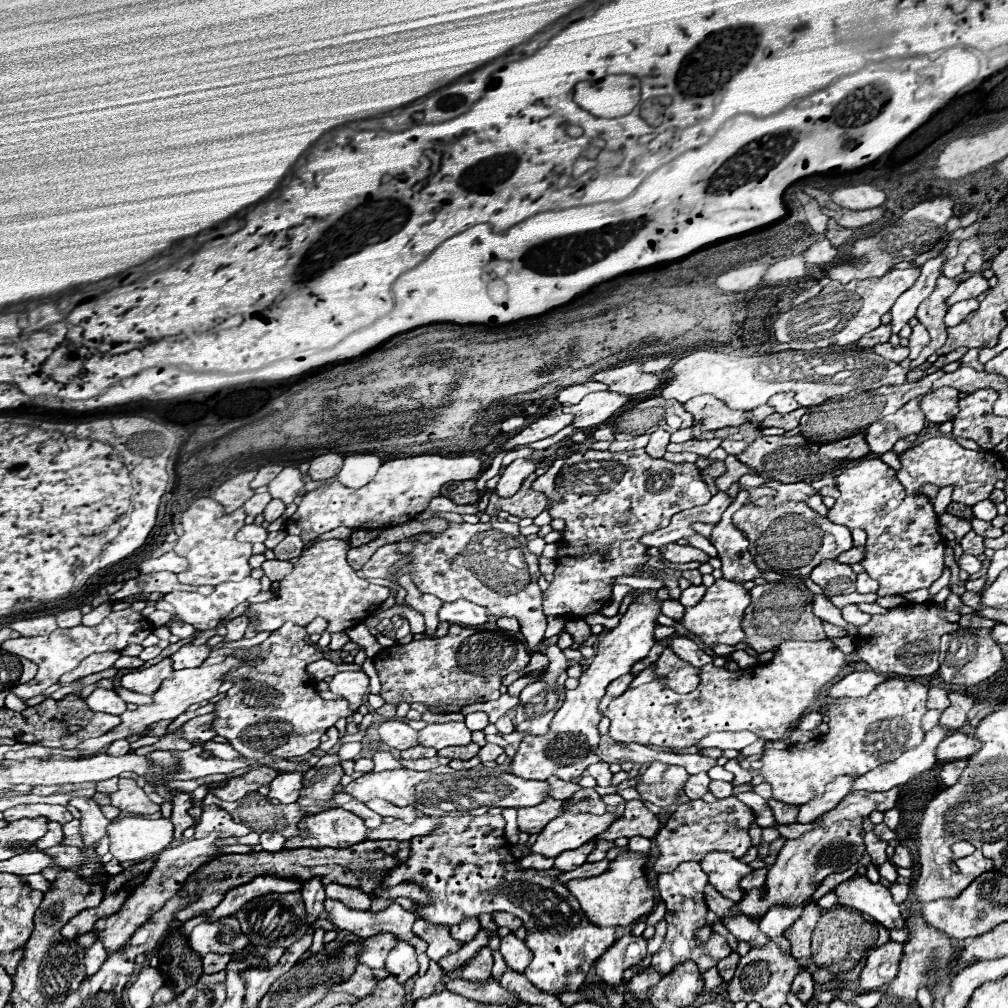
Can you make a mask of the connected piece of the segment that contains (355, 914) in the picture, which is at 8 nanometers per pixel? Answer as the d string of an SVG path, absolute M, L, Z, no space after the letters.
M326 898L324 908L330 912L330 916L328 916L330 922L334 922L342 930L352 932L358 938L370 938L380 932L392 932L398 940L412 944L418 954L426 950L424 940L416 938L416 934L412 932L412 924L414 924L416 916L412 912L404 910L396 902L380 912L372 912L372 910L360 912L360 910L350 910L336 900Z

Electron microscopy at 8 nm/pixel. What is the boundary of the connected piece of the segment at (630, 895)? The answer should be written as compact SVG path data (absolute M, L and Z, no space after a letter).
M628 852L612 860L610 868L604 874L584 880L570 880L566 886L570 894L578 898L582 912L594 926L612 926L612 928L630 926L640 916L646 916L654 906L654 894L644 876L644 862L646 862L644 854Z

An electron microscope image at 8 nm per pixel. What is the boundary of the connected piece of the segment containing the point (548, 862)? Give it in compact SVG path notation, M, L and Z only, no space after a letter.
M528 854L526 858L520 860L518 870L530 870L530 868L532 870L550 870L552 864L554 864L552 858L544 858L540 854Z

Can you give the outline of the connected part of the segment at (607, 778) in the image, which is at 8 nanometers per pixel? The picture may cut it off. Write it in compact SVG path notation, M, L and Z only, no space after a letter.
M596 762L596 764L588 766L588 774L596 778L598 786L610 786L612 784L612 772L610 772L606 762Z

